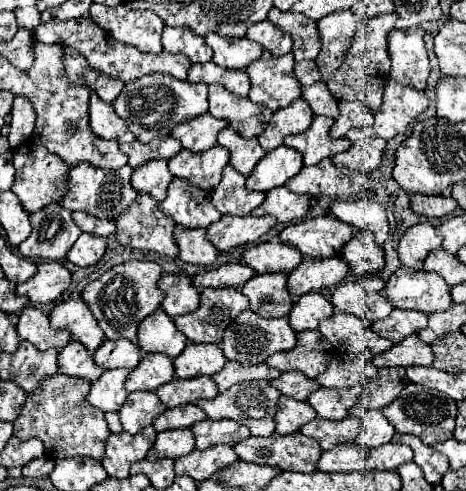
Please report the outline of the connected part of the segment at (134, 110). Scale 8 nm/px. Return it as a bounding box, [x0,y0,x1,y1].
[113,74,207,144]

